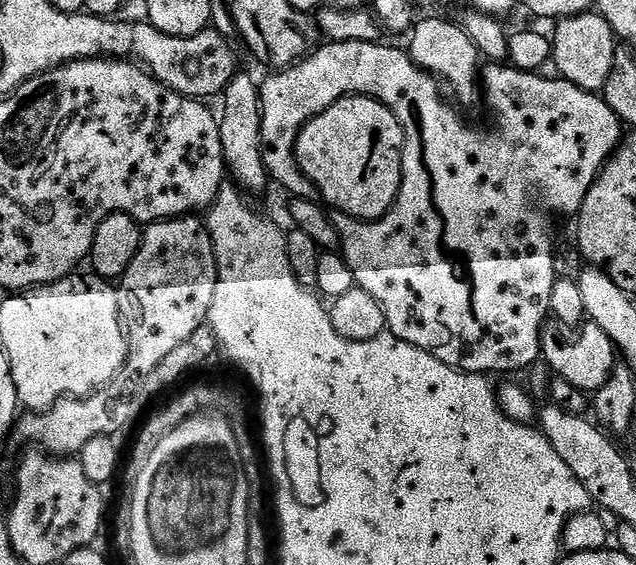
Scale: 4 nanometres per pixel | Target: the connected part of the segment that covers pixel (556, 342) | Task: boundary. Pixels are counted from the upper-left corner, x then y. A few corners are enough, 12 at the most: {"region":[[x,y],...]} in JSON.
{"region":[[546,323],[541,356],[556,379],[592,394],[619,353],[603,326]]}

